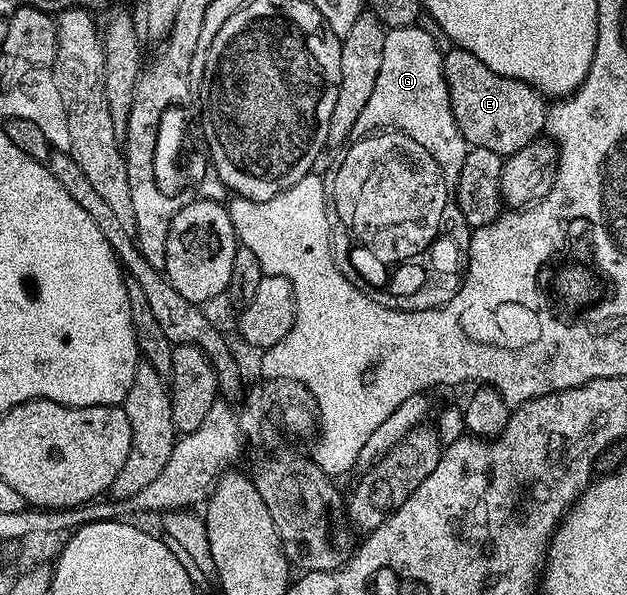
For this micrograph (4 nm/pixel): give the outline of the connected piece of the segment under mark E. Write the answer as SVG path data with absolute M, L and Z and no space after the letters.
M452 46L450 50L443 51L443 72L457 129L461 129L471 147L493 149L493 153L506 157L525 149L525 145L544 134L548 104L540 92L520 79L493 73L489 65L477 61L463 47Z

